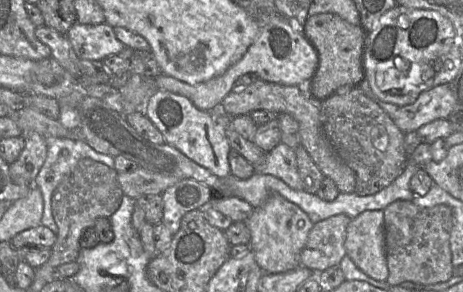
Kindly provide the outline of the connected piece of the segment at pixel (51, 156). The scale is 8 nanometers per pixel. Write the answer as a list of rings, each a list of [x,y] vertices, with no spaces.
[[[49,137],[46,139],[46,145],[46,159],[34,180],[34,185],[39,188],[43,197],[41,224],[57,235],[58,227],[51,209],[55,188],[70,174],[80,159],[90,158],[114,169],[114,158],[95,151],[82,139]]]

